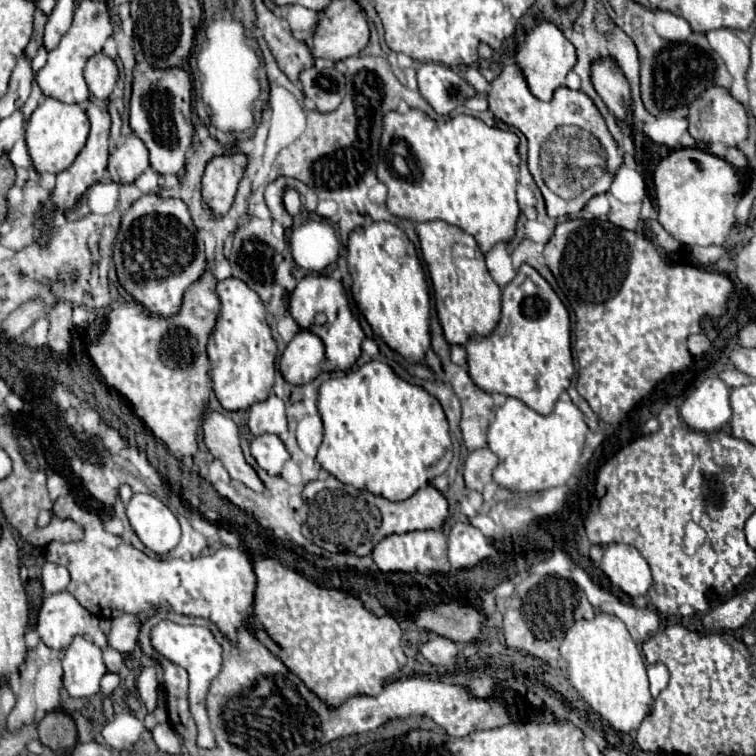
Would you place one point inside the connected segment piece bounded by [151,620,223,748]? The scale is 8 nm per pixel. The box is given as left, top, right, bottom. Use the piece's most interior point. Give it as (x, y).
(200, 654)

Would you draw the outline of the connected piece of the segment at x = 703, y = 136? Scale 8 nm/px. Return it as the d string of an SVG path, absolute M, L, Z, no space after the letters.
M713 86L707 94L701 94L689 110L689 134L697 142L721 142L727 146L739 146L747 140L747 112L743 104L739 104L727 90L719 90Z

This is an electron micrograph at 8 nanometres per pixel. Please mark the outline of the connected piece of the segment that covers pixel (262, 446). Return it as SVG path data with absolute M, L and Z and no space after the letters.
M261 434L251 440L251 454L257 464L267 470L269 474L281 474L285 460L289 460L289 452L279 436L275 434Z

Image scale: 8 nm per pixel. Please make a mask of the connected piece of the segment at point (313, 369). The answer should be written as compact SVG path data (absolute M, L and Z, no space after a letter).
M299 330L287 344L279 370L289 384L307 384L321 372L319 364L325 356L323 342L309 330Z

